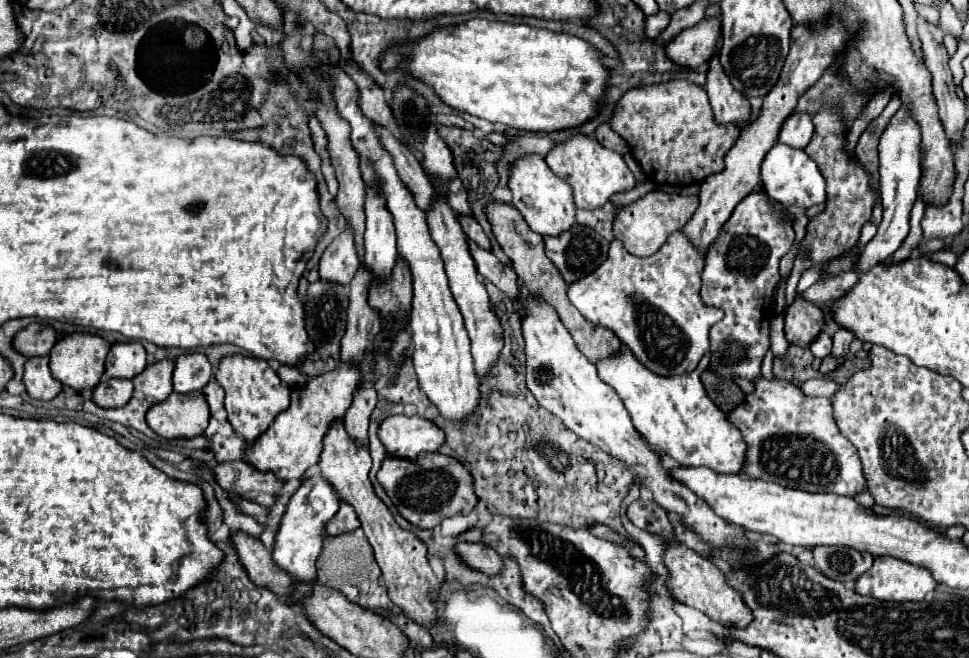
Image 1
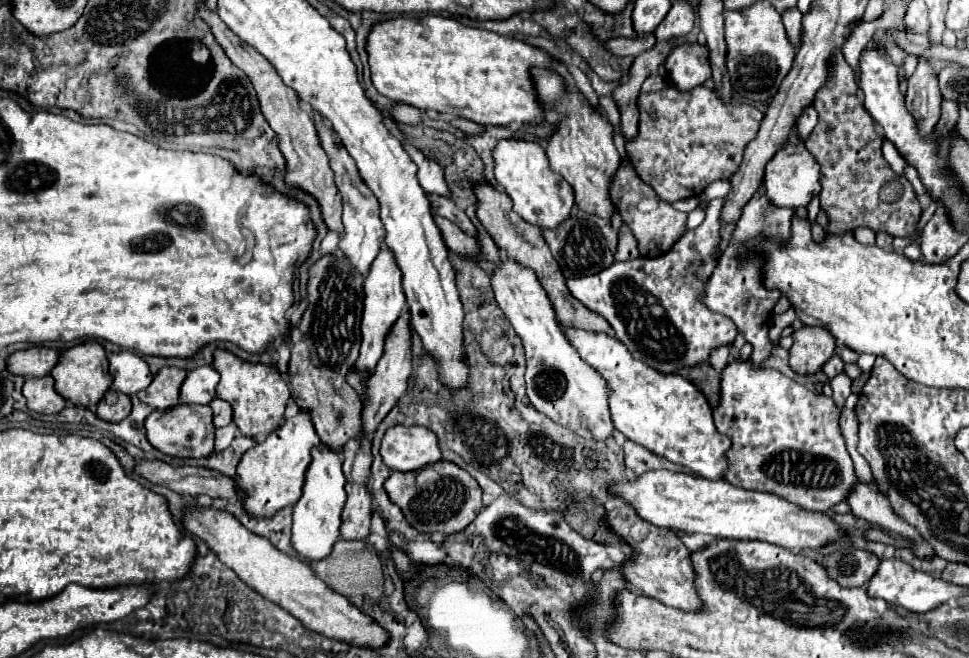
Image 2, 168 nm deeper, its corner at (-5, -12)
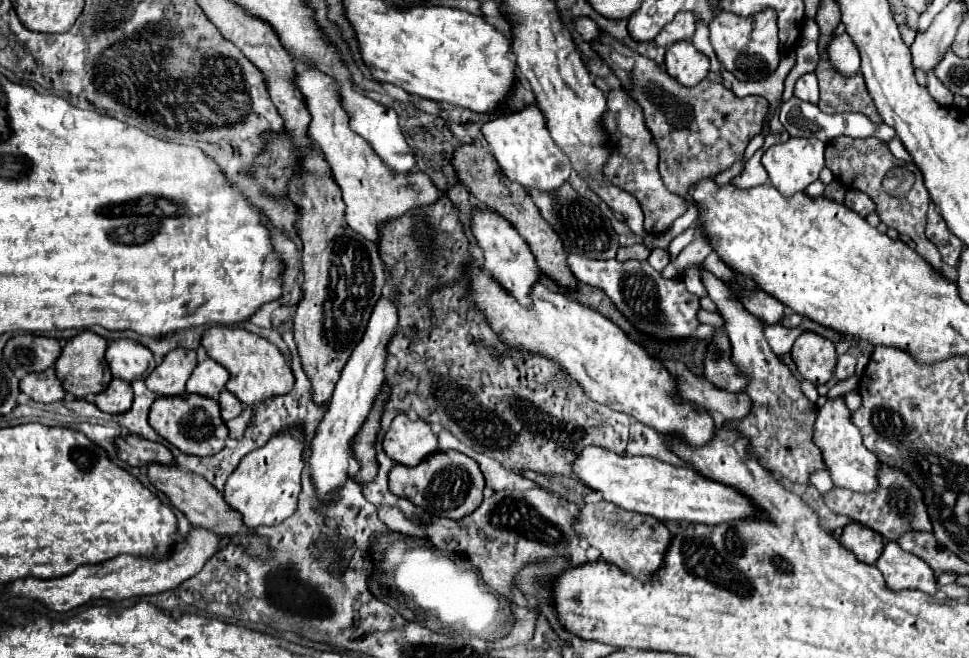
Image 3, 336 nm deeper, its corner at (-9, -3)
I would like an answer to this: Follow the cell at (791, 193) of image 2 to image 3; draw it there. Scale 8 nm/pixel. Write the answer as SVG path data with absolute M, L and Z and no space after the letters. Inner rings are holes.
M791 137L787 143L771 145L763 155L763 167L769 173L771 183L783 191L783 195L793 195L795 191L803 191L809 183L819 179L821 169L825 167L825 143L819 139L801 139Z

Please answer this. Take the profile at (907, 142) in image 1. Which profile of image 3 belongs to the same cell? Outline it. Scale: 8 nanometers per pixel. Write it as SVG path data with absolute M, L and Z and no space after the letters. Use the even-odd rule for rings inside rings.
M931 71L931 75L927 75L927 79L929 79L927 91L931 93L931 97L935 101L939 101L943 107L949 107L953 103L953 93L947 87L943 87L943 83L939 83L939 79L935 79L933 71Z

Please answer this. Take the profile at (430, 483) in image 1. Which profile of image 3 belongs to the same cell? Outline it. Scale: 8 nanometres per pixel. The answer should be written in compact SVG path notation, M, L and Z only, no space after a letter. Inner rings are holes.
M437 451L423 459L417 467L395 465L389 471L389 487L395 495L409 499L411 503L423 507L429 515L447 517L447 519L463 519L471 515L483 501L485 479L475 461L457 451Z

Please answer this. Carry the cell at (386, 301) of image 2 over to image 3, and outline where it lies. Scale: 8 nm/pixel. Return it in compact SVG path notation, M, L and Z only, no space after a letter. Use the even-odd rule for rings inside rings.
M381 297L371 313L371 319L369 319L369 325L367 325L367 331L365 331L361 343L351 353L351 357L335 385L333 399L329 403L329 411L323 417L323 423L319 425L319 431L315 435L315 443L311 449L311 459L309 459L311 461L311 477L319 491L319 499L323 499L323 501L331 501L333 499L331 491L341 487L343 479L347 479L347 467L349 467L349 457L351 457L349 443L355 437L355 433L361 429L361 425L365 423L365 419L383 387L383 381L385 381L383 363L385 363L385 355L387 355L387 339L391 337L391 333L395 333L395 327L397 327L395 305L391 303L389 297Z

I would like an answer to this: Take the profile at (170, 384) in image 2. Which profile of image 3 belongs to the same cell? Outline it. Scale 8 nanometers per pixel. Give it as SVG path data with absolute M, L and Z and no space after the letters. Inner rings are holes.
M173 349L165 355L163 363L153 369L145 379L145 385L157 395L181 395L185 383L197 365L197 353L193 349Z

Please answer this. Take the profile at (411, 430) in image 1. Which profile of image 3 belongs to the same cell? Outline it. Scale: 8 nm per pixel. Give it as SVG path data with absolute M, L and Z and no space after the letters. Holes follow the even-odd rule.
M399 413L383 437L383 451L399 465L415 467L437 451L437 435L423 419L411 421L407 415Z

